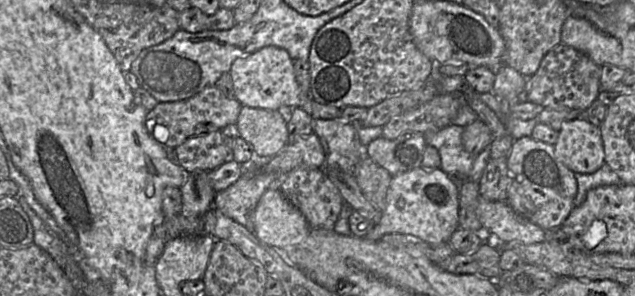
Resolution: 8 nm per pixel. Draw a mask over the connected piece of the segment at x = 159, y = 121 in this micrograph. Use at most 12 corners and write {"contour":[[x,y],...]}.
{"contour":[[215,85],[158,102],[148,134],[176,148],[236,124],[242,105]]}

